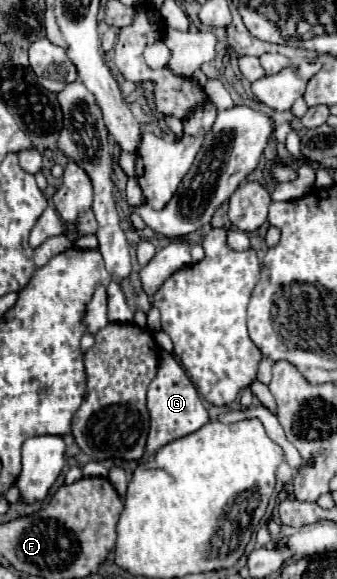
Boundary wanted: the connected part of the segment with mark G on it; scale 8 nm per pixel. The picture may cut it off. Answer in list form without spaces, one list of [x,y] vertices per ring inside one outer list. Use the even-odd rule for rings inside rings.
[[[161,351],[157,377],[151,381],[149,391],[147,391],[147,409],[151,415],[151,427],[149,427],[149,437],[147,437],[149,453],[155,453],[163,445],[197,431],[199,427],[203,427],[209,421],[207,409],[203,407],[203,401],[199,399],[195,385],[191,383],[191,379],[187,377],[187,373],[179,365],[179,361],[165,351]]]

